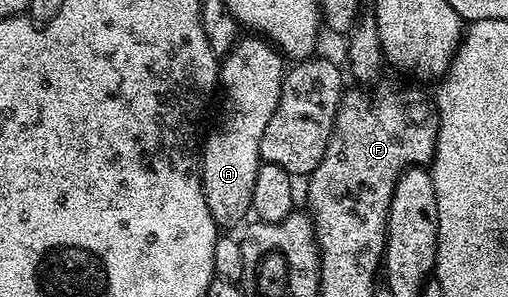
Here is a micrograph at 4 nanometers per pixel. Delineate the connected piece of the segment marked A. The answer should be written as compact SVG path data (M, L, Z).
M260 36L245 37L238 41L230 54L224 55L220 63L219 86L223 94L225 90L226 96L229 97L230 110L226 112L225 119L218 124L217 131L209 139L208 137L204 139L203 149L199 154L201 183L207 196L207 208L211 208L211 216L221 228L233 226L236 222L244 223L245 213L248 215L252 211L255 176L263 164L259 140L263 140L263 128L267 126L267 120L271 118L277 107L281 95L281 80L285 77L287 69L286 59L272 42Z

